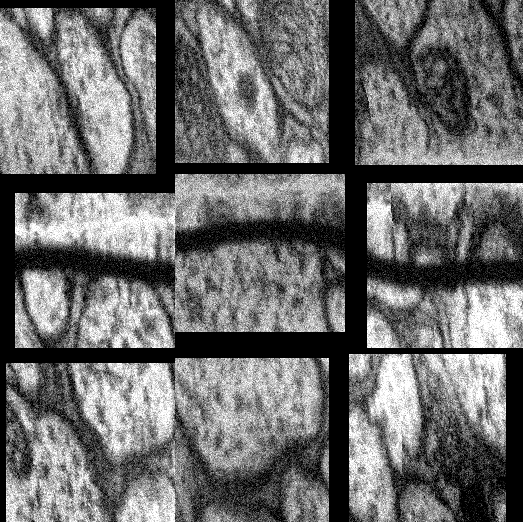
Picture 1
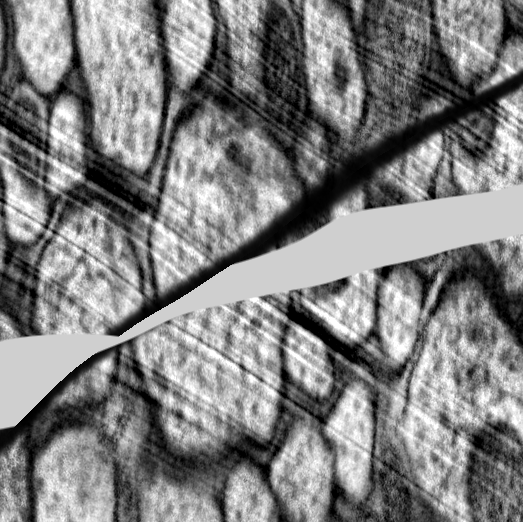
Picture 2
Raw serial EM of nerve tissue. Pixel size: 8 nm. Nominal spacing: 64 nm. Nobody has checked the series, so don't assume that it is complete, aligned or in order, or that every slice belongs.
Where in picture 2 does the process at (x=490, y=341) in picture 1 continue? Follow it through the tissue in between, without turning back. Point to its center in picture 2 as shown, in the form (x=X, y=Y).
(x=474, y=417)

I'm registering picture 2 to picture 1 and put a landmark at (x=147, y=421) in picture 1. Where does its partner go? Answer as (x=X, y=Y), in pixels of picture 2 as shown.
(x=87, y=380)

